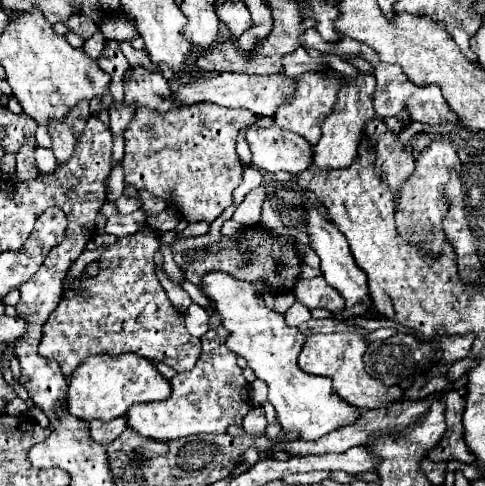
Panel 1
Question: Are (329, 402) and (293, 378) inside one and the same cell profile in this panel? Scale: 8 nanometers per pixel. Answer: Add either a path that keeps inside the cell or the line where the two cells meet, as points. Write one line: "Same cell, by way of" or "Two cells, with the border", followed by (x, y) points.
Same cell, by way of (310, 398)

